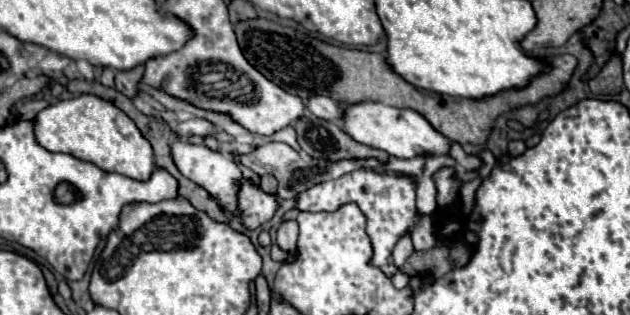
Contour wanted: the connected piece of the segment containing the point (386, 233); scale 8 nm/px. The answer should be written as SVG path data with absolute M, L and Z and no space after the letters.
M359 168L349 174L343 174L343 178L321 182L315 184L311 190L305 190L295 198L295 208L299 212L335 212L351 202L355 202L367 218L367 236L373 244L371 264L383 270L387 278L393 278L397 272L393 264L393 248L405 236L405 232L411 232L421 222L421 214L415 204L415 180L407 174L391 176Z

